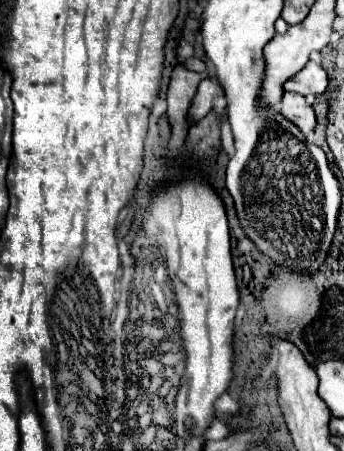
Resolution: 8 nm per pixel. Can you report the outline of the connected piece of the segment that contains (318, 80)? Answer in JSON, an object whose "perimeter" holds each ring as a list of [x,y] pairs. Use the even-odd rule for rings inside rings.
{"perimeter":[[[310,60],[294,78],[286,80],[286,86],[284,90],[290,90],[290,92],[296,92],[296,94],[322,94],[328,86],[328,76],[324,72],[324,68],[320,64],[316,64],[314,60]]]}

